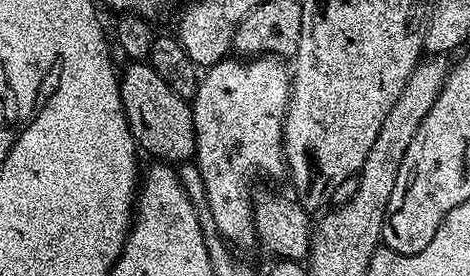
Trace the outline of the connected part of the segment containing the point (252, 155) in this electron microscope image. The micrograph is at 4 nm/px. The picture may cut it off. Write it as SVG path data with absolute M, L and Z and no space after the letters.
M264 54L262 57L225 57L202 72L191 103L193 129L195 130L194 166L199 168L203 182L203 199L211 214L214 230L228 244L238 239L251 239L255 234L252 215L252 192L247 192L251 171L264 171L267 175L283 175L283 122L291 100L291 77L282 58Z

